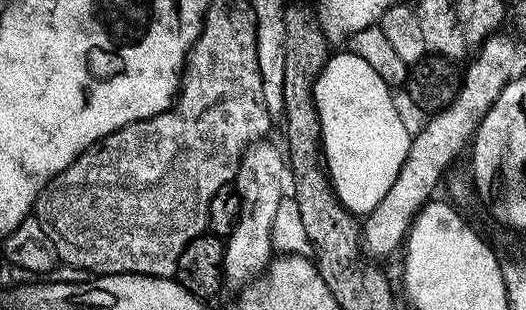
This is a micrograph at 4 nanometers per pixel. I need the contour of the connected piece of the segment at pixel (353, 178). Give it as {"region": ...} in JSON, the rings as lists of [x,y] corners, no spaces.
{"region":[[[341,52],[333,53],[317,78],[315,88],[316,111],[320,116],[324,165],[332,190],[341,204],[355,216],[365,216],[371,212],[394,184],[403,162],[406,160],[410,131],[402,115],[396,111],[393,91],[387,82],[358,56]]]}

